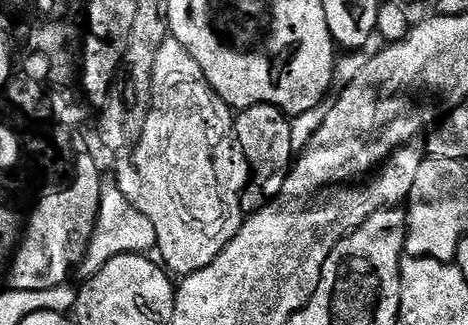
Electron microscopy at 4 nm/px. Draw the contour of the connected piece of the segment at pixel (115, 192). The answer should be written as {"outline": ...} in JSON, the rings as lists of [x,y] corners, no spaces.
{"outline":[[[103,176],[100,187],[100,207],[94,224],[94,233],[90,237],[86,252],[82,254],[76,265],[76,273],[82,276],[81,280],[83,282],[92,280],[107,263],[112,263],[112,259],[120,255],[129,253],[146,255],[157,244],[156,227],[148,220],[148,215],[144,215],[144,211],[140,211],[128,200],[113,176]]]}

